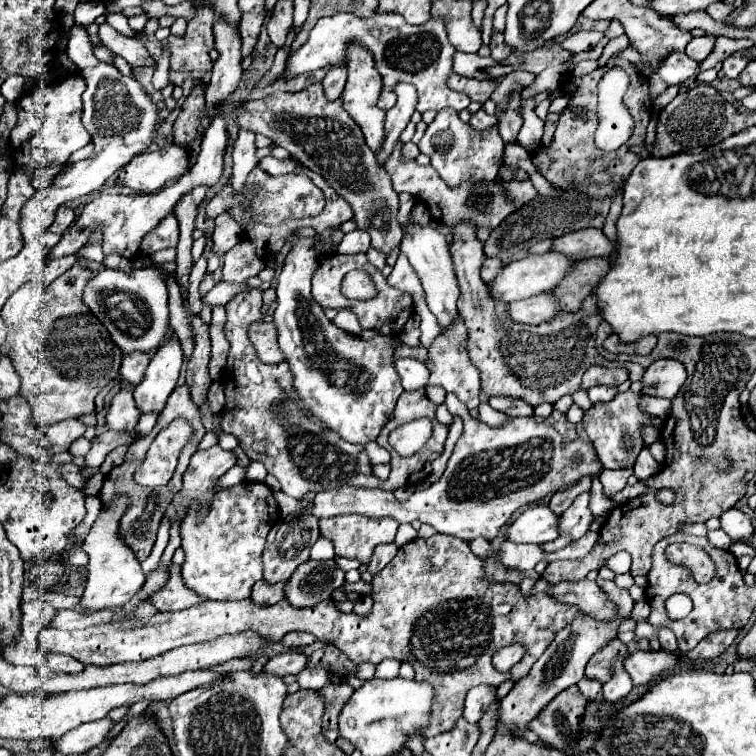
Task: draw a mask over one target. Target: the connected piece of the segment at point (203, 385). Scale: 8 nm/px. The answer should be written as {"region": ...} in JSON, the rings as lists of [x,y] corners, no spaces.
{"region":[[[191,317],[193,333],[195,333],[195,351],[187,361],[187,385],[191,389],[191,399],[197,407],[205,403],[207,389],[211,385],[209,377],[209,353],[211,353],[211,339],[209,339],[209,325],[205,325],[199,317]]]}

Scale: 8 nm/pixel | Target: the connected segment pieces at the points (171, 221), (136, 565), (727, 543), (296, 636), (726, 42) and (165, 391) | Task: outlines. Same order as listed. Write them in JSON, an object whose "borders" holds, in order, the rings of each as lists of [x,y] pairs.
{"borders":[[[[169,215],[151,233],[147,233],[147,237],[143,237],[143,241],[141,241],[141,253],[153,255],[159,249],[175,247],[177,245],[177,237],[179,237],[177,217]]],[[[115,495],[109,503],[103,503],[97,521],[91,525],[89,535],[85,537],[83,551],[89,555],[87,583],[81,599],[81,607],[85,611],[115,609],[119,605],[125,605],[131,599],[131,595],[135,595],[145,583],[145,573],[141,569],[141,563],[137,561],[133,549],[127,547],[119,537],[119,521],[125,515],[127,507],[129,507],[127,495]]],[[[717,529],[717,531],[709,531],[709,541],[715,545],[715,547],[719,547],[719,549],[729,549],[731,547],[731,539],[729,539],[729,535],[723,531],[723,529]]],[[[289,633],[287,637],[283,637],[281,643],[287,649],[293,649],[293,647],[303,647],[303,645],[315,643],[315,637],[311,637],[311,633]]],[[[717,37],[715,47],[711,54],[700,62],[700,71],[705,71],[722,62],[726,57],[734,52],[753,47],[755,44],[751,39],[731,39],[727,37]]],[[[171,335],[157,347],[143,381],[135,387],[135,403],[139,405],[141,413],[161,411],[165,407],[167,397],[177,385],[181,365],[183,351],[177,337]]]]}

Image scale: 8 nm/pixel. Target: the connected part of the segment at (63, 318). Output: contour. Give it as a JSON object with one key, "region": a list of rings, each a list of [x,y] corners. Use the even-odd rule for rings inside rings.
{"region":[[[75,263],[67,273],[45,287],[45,309],[39,319],[15,329],[7,337],[13,349],[13,367],[21,379],[19,395],[27,399],[33,409],[31,425],[47,427],[93,413],[95,395],[119,375],[123,353],[81,299],[93,275],[93,271]]]}

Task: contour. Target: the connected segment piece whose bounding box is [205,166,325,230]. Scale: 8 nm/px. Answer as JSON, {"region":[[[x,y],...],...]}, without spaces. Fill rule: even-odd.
{"region":[[[258,166],[249,173],[245,183],[245,192],[251,187],[259,187],[257,195],[253,198],[248,208],[243,208],[241,202],[244,195],[234,195],[233,187],[231,187],[231,179],[229,183],[215,193],[207,203],[205,203],[205,217],[207,219],[215,219],[221,213],[231,213],[234,219],[245,230],[246,223],[251,221],[261,221],[261,223],[269,223],[269,225],[279,225],[281,221],[289,219],[289,217],[313,217],[319,215],[321,209],[325,207],[325,197],[323,191],[319,187],[313,185],[313,181],[307,175],[281,175],[281,177],[273,177],[261,170]]]}

